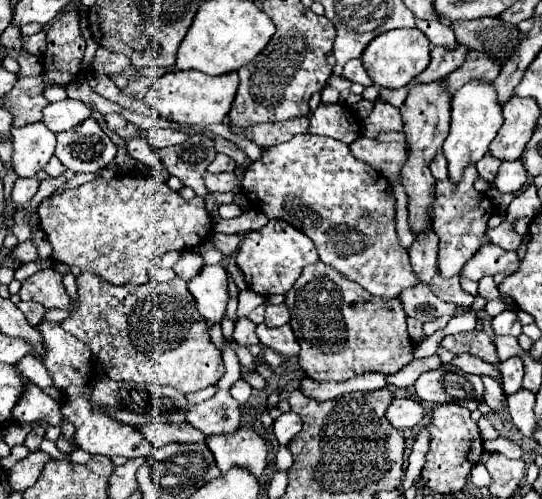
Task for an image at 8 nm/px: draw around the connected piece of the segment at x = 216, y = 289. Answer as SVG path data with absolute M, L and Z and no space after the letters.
M206 264L202 270L188 280L188 290L196 298L200 314L208 326L220 322L228 304L228 274L222 264Z

